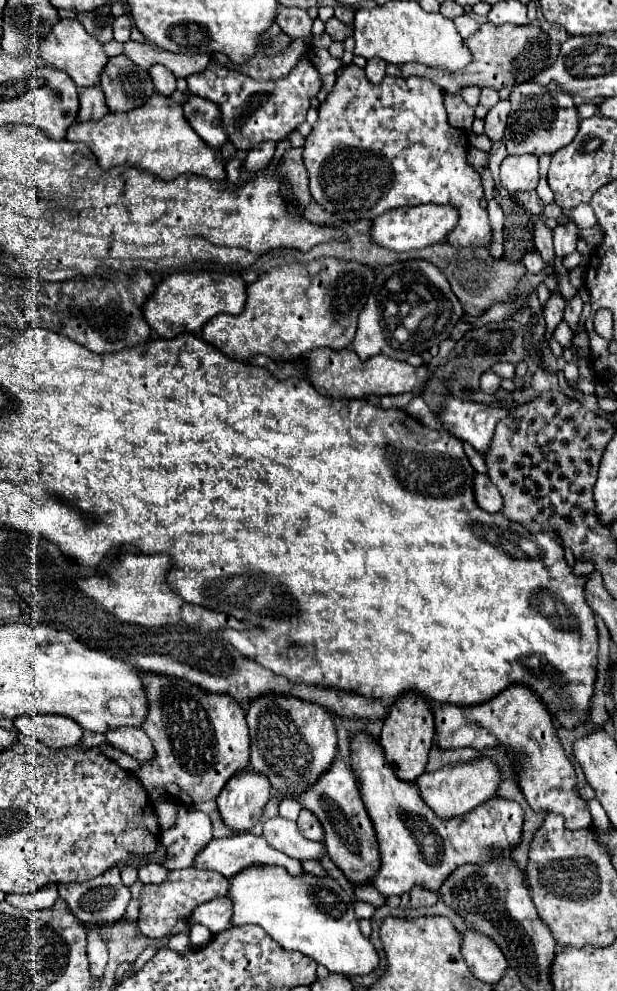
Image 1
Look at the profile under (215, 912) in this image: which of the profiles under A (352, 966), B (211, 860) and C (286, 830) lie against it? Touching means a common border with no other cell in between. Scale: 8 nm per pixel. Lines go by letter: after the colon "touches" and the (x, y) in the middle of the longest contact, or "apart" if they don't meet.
A: touches (231, 909)
B: apart
C: apart

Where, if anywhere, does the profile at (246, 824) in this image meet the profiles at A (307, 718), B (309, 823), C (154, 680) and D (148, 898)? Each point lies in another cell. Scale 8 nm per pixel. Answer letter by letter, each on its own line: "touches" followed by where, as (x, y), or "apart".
A: touches (264, 775)
B: apart
C: touches (229, 779)
D: apart

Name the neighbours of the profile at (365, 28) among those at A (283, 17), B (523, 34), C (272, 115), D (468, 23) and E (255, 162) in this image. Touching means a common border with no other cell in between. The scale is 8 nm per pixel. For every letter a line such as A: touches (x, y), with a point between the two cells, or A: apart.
A: apart
B: touches (439, 67)
C: apart
D: touches (457, 30)
E: apart

